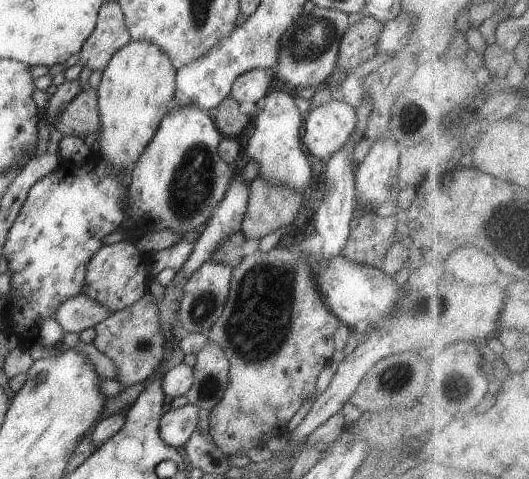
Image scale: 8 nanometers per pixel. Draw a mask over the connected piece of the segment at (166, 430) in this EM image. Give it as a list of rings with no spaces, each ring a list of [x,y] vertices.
[[[190,403],[177,410],[171,409],[160,419],[161,439],[179,450],[199,428],[199,413],[200,409]]]

